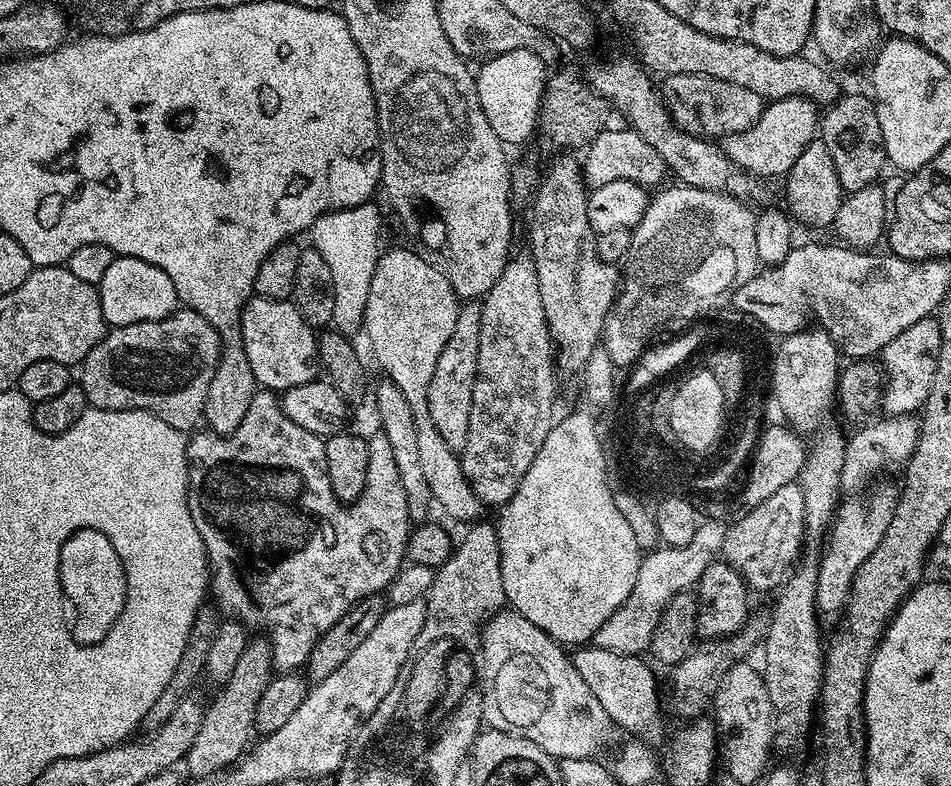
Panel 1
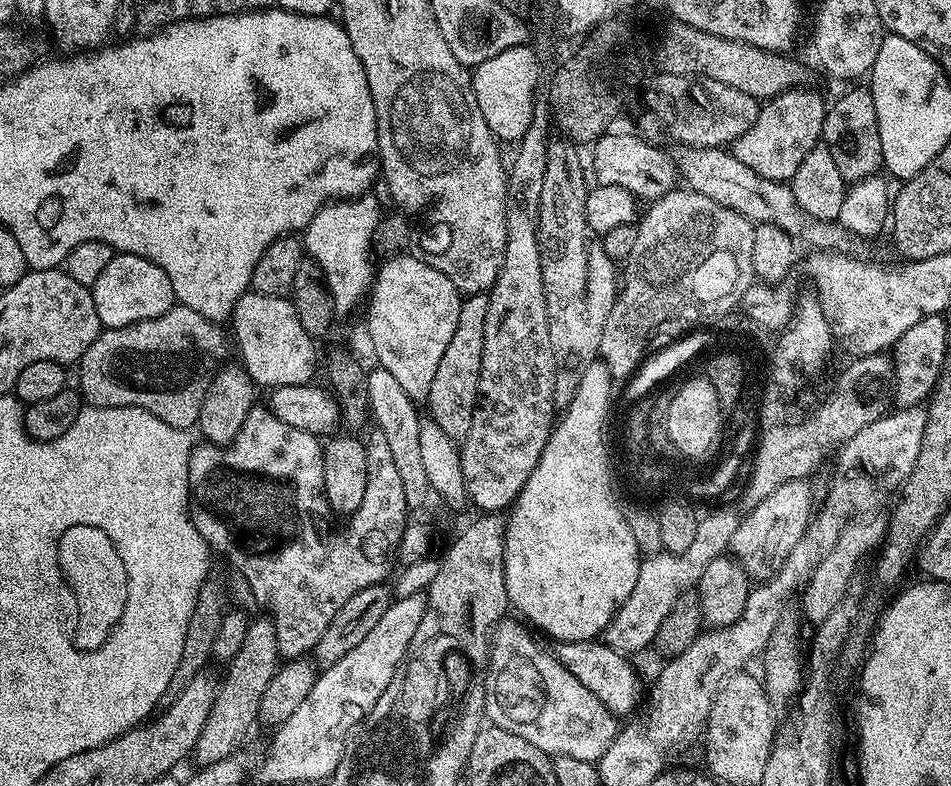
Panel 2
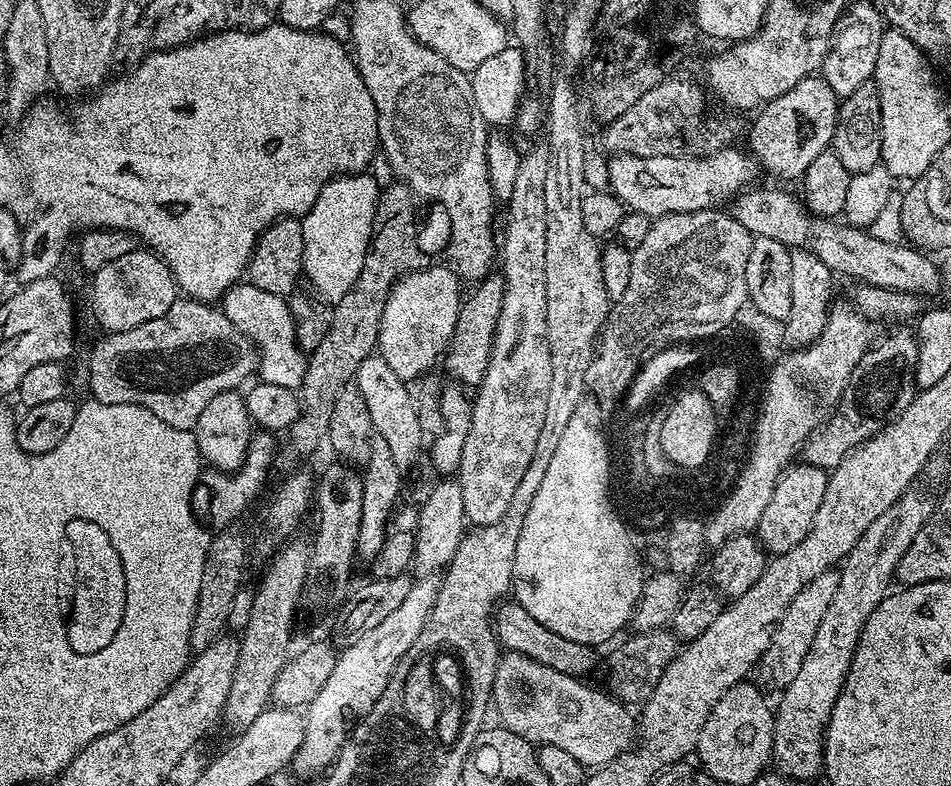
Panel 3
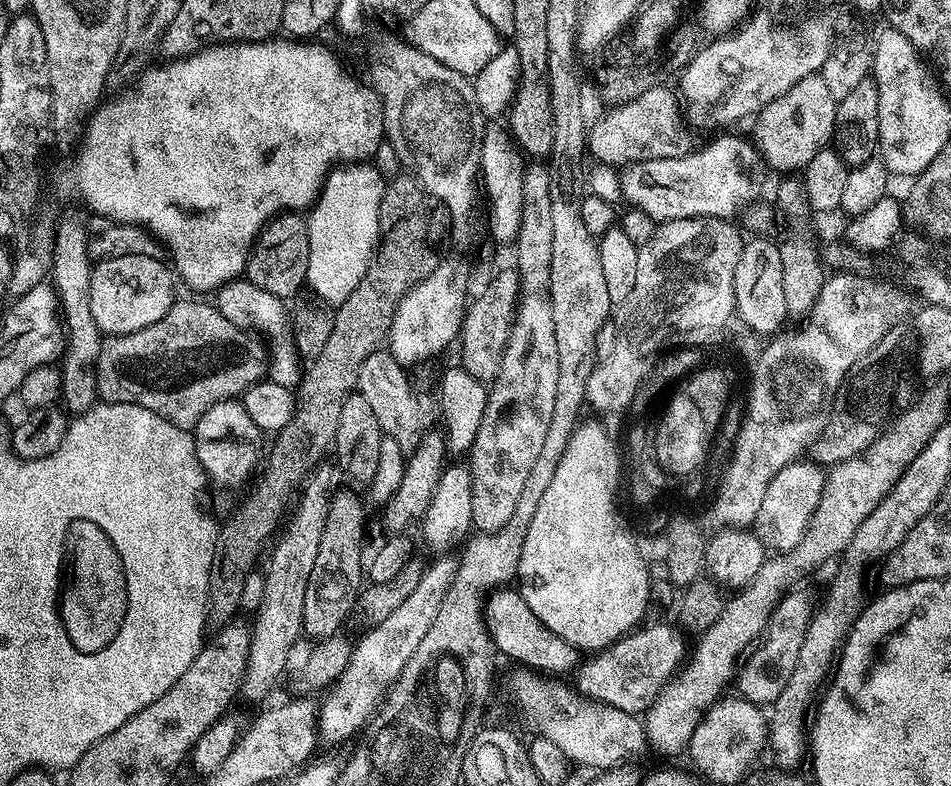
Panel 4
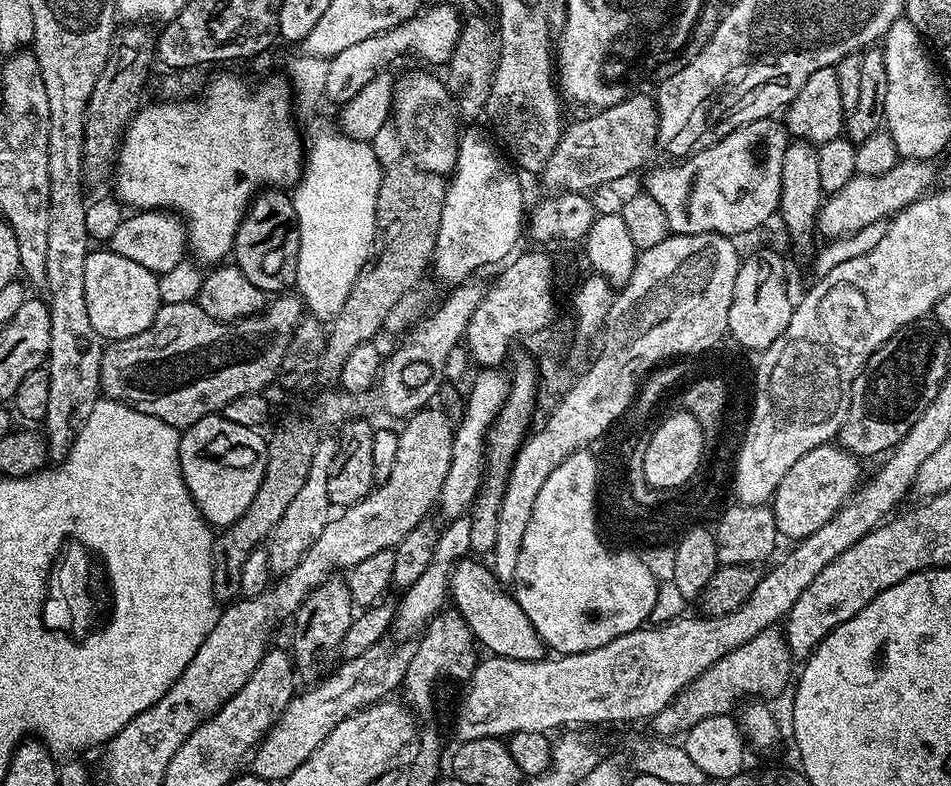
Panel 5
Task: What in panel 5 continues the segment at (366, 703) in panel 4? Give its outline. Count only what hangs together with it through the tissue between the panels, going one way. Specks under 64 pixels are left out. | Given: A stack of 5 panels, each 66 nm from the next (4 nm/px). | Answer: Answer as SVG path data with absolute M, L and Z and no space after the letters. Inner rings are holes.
M465 514L459 516L456 520L449 520L440 528L440 537L438 538L438 546L434 546L434 558L430 558L430 566L426 566L426 571L423 572L418 582L414 582L414 586L403 589L400 600L400 605L397 603L394 608L394 632L397 632L397 637L413 638L419 637L424 629L428 627L429 621L434 617L440 615L442 609L445 607L446 601L450 596L450 589L452 586L452 571L456 569L456 564L459 560L465 559L472 552L470 546L470 524L472 522L471 515Z

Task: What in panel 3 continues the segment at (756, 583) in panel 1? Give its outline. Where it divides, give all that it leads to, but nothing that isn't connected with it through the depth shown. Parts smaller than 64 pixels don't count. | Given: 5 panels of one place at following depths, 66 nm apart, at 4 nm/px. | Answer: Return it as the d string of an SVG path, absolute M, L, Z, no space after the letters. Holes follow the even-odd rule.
M797 464L797 468L789 467L777 480L770 502L758 525L758 540L769 553L772 551L772 554L788 552L798 546L802 538L806 538L814 514L818 514L818 506L822 506L822 494L826 494L829 473L812 464Z

